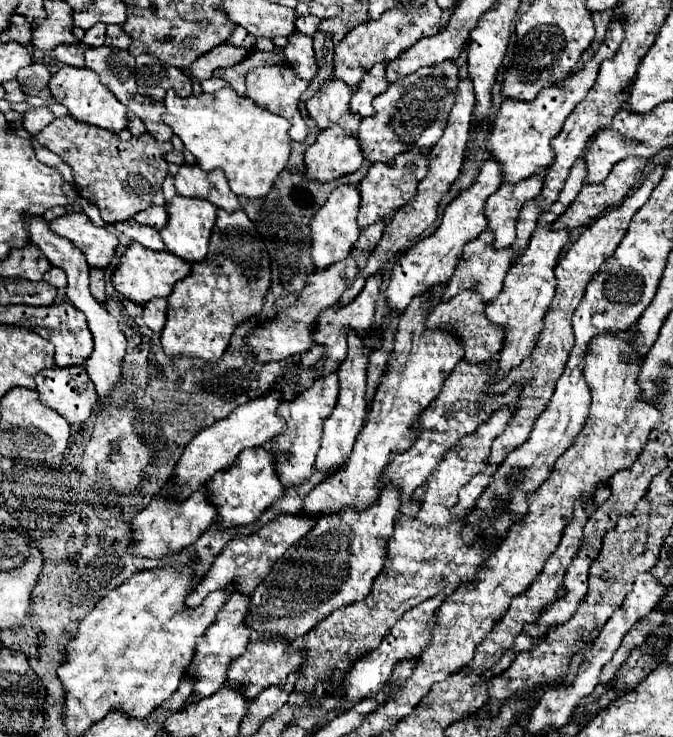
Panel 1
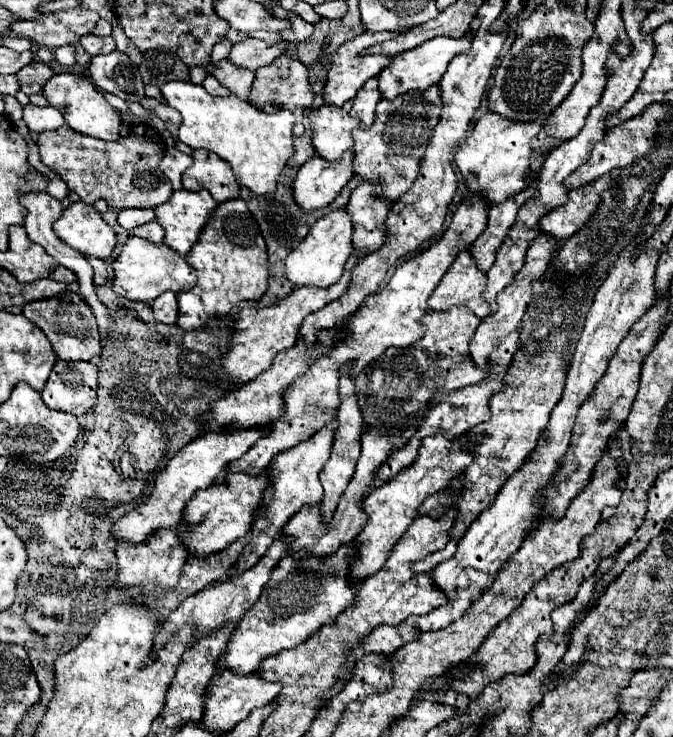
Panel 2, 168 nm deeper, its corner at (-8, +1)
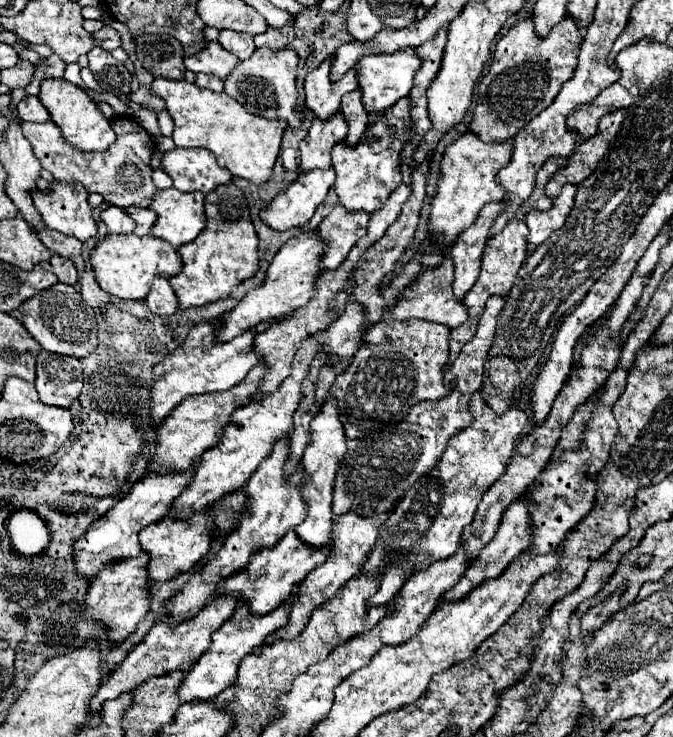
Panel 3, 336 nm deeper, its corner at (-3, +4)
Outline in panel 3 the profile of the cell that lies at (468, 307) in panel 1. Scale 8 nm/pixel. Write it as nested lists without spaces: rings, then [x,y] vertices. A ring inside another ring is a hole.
[[[383,318],[379,324],[371,326],[363,334],[363,344],[355,352],[353,362],[343,374],[335,378],[335,384],[331,386],[329,392],[337,400],[339,420],[345,428],[347,438],[359,438],[365,436],[367,432],[381,432],[383,428],[403,420],[403,416],[407,416],[411,406],[415,406],[417,402],[423,400],[435,402],[447,396],[453,388],[453,384],[443,386],[443,370],[447,364],[447,356],[449,356],[449,330],[443,328],[441,324],[431,324],[427,320],[397,322],[391,318]]]

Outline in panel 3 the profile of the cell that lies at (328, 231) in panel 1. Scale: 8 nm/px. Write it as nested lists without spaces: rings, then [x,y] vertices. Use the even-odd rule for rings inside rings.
[[[307,232],[291,238],[283,248],[275,254],[267,268],[267,276],[261,284],[261,288],[249,290],[239,304],[221,316],[221,330],[215,334],[215,340],[229,342],[231,338],[247,332],[249,328],[257,326],[263,320],[279,318],[295,308],[301,308],[307,304],[307,300],[315,294],[315,276],[319,276],[319,256],[323,254],[323,242],[317,238],[317,232]]]

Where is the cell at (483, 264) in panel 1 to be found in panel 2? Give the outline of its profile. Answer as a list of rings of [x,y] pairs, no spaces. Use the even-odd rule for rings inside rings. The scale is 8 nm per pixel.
[[[460,251],[444,279],[438,283],[432,299],[428,301],[430,311],[446,311],[452,305],[466,305],[480,319],[490,313],[488,301],[482,297],[486,289],[486,273],[476,267],[470,251]]]

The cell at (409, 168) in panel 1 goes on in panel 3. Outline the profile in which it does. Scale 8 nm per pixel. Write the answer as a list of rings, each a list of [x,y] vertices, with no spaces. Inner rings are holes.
[[[335,206],[331,214],[317,226],[317,236],[325,244],[323,256],[319,262],[319,270],[335,270],[349,250],[357,244],[361,236],[367,232],[369,212],[343,212],[343,208]]]

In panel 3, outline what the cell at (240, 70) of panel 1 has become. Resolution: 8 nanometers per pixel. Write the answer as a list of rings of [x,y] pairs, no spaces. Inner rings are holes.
[[[205,42],[203,50],[185,58],[185,68],[195,74],[203,72],[225,80],[231,68],[235,68],[235,62],[239,62],[239,58],[227,52],[219,42]]]

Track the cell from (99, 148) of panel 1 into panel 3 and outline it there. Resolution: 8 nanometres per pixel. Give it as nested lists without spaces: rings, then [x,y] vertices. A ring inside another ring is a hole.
[[[119,116],[111,120],[111,128],[117,134],[117,142],[111,144],[103,152],[79,152],[63,140],[59,128],[51,122],[33,124],[23,122],[23,134],[31,142],[35,156],[39,158],[41,166],[53,174],[59,182],[77,182],[83,184],[87,192],[101,194],[109,204],[127,208],[127,204],[139,204],[149,206],[151,196],[157,192],[153,180],[151,180],[151,154],[155,150],[153,138],[131,118],[131,116]]]

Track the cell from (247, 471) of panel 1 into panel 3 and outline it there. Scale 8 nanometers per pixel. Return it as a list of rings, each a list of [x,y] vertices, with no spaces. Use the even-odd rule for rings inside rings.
[[[203,510],[195,512],[195,518],[189,518],[189,520],[173,520],[165,516],[163,520],[139,532],[141,548],[149,556],[147,574],[153,582],[165,582],[181,572],[189,572],[209,552],[213,534],[211,534],[211,522],[205,518],[207,516],[203,514]]]

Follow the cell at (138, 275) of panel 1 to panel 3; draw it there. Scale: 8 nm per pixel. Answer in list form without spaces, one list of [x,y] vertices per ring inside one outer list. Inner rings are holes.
[[[107,234],[97,246],[91,250],[91,266],[95,270],[97,284],[123,300],[143,300],[149,292],[153,278],[171,278],[179,274],[181,260],[179,252],[165,240],[155,236],[135,236],[135,234]]]

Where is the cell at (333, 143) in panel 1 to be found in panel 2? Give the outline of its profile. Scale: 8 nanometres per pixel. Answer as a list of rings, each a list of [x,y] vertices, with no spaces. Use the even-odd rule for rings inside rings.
[[[348,149],[344,151],[338,159],[334,161],[328,161],[324,157],[312,157],[310,161],[306,161],[298,175],[296,175],[296,181],[294,181],[294,199],[296,203],[304,209],[304,211],[310,211],[310,209],[320,209],[320,207],[326,207],[328,203],[334,201],[334,197],[340,193],[340,189],[354,177],[354,171],[352,171],[352,161],[354,161],[354,151]]]

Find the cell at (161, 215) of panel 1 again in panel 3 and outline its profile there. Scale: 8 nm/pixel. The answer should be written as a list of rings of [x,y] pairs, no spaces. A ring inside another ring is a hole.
[[[109,206],[109,208],[105,208],[103,212],[101,212],[101,216],[99,216],[103,222],[105,222],[105,226],[109,228],[109,232],[113,232],[113,234],[129,234],[129,232],[133,232],[133,224],[131,224],[131,218],[123,212],[123,208],[115,208],[115,206]]]

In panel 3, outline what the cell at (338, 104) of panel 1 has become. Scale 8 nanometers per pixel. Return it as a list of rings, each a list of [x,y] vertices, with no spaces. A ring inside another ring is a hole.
[[[337,112],[331,116],[331,120],[313,120],[305,140],[299,146],[301,152],[301,164],[299,172],[309,172],[313,168],[327,170],[331,168],[331,148],[345,140],[347,134],[347,122],[343,120],[343,114]]]

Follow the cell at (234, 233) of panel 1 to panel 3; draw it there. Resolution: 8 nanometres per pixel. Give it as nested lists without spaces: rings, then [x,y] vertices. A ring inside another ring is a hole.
[[[233,182],[221,184],[205,196],[205,214],[205,230],[193,242],[179,248],[183,268],[179,274],[169,278],[179,298],[179,308],[203,306],[207,302],[225,298],[233,286],[251,278],[259,268],[257,234],[249,218],[249,206],[243,192]]]

